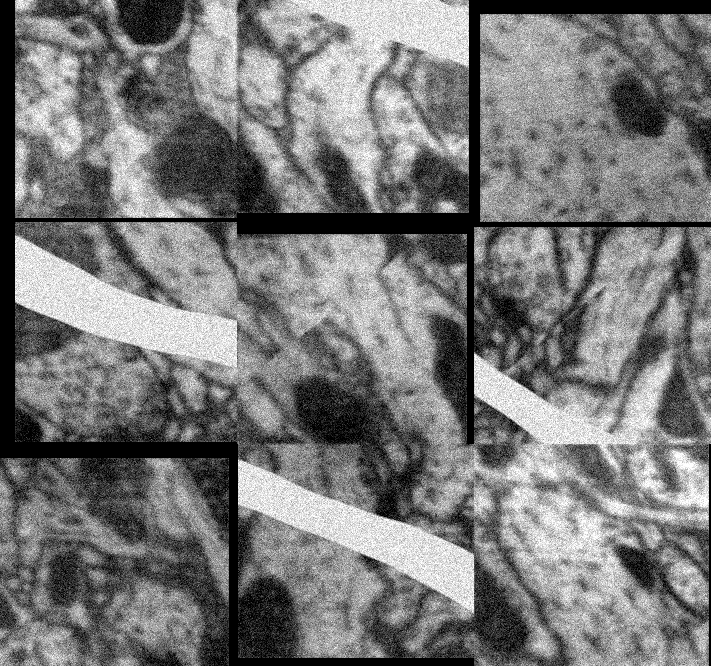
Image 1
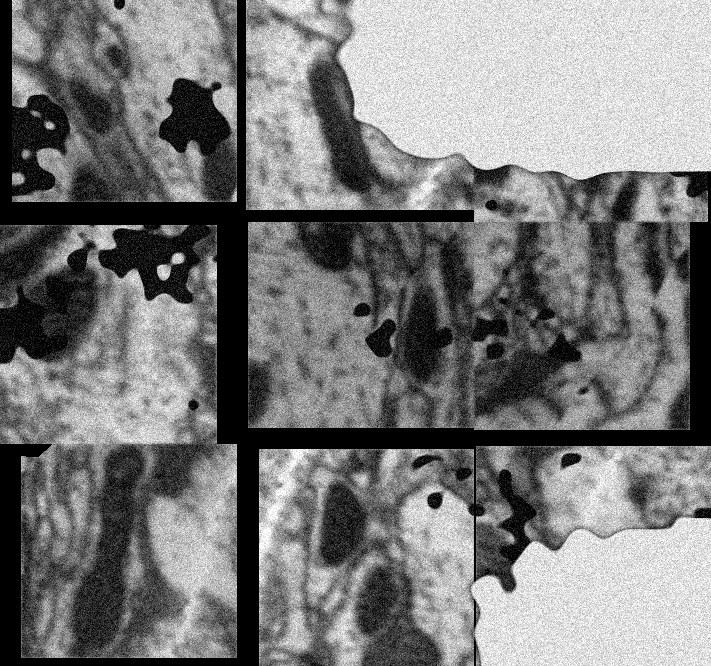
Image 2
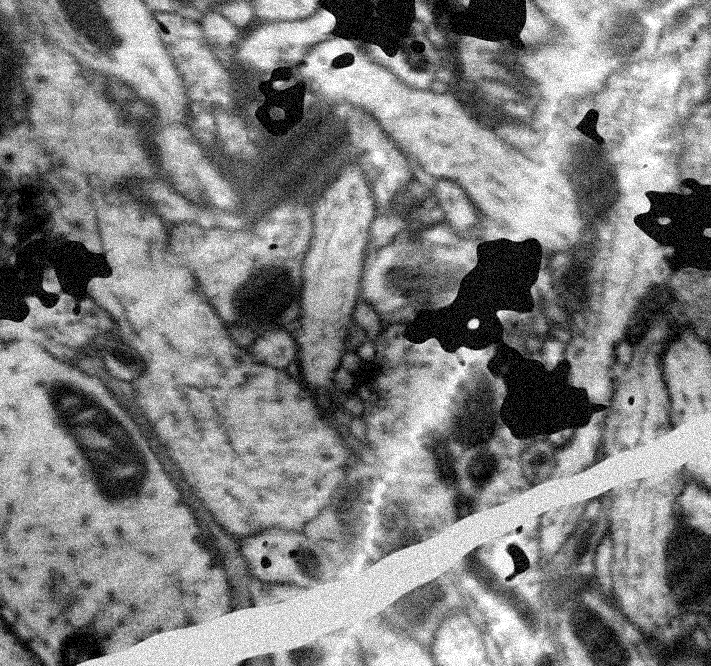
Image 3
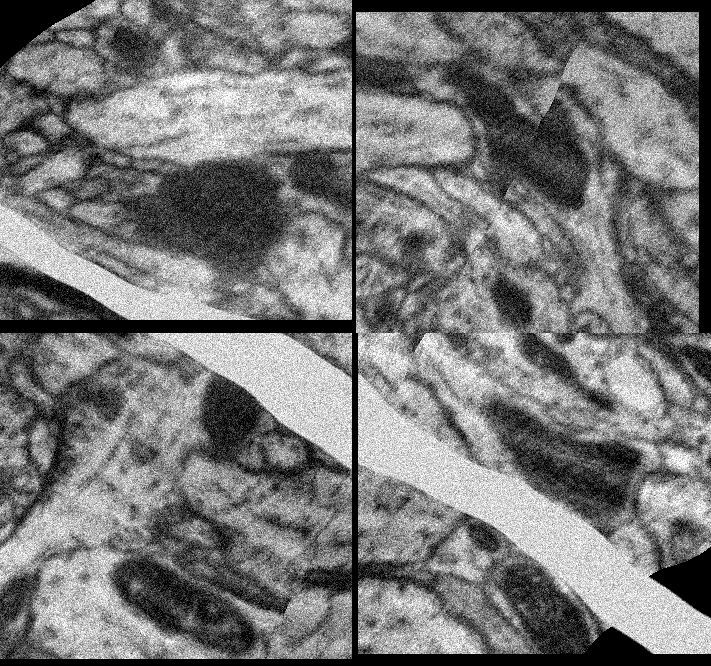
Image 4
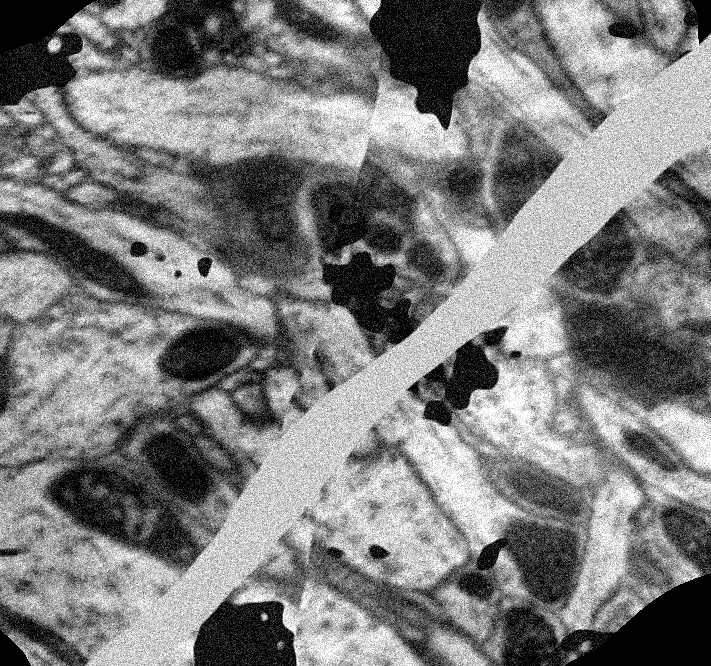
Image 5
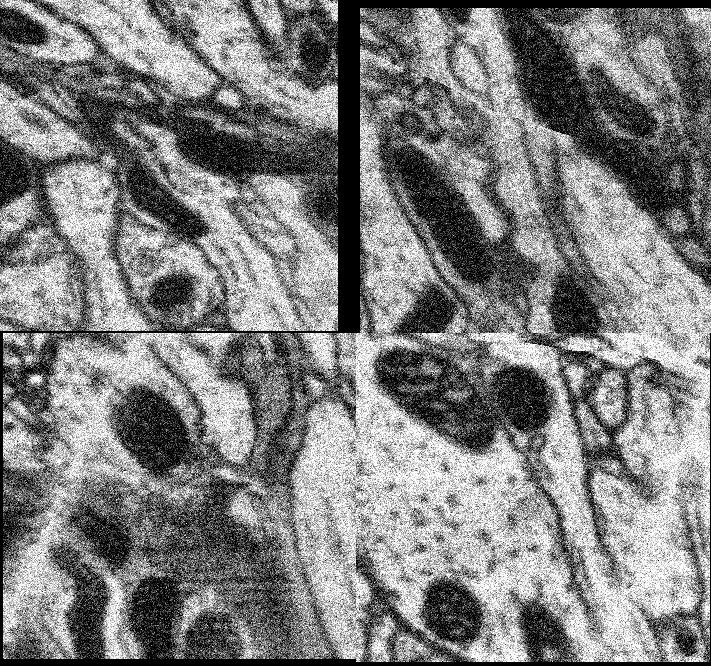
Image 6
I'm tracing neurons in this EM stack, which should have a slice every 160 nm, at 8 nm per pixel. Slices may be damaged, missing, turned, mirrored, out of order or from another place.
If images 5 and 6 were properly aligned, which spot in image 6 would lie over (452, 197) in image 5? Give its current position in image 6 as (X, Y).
(139, 607)

